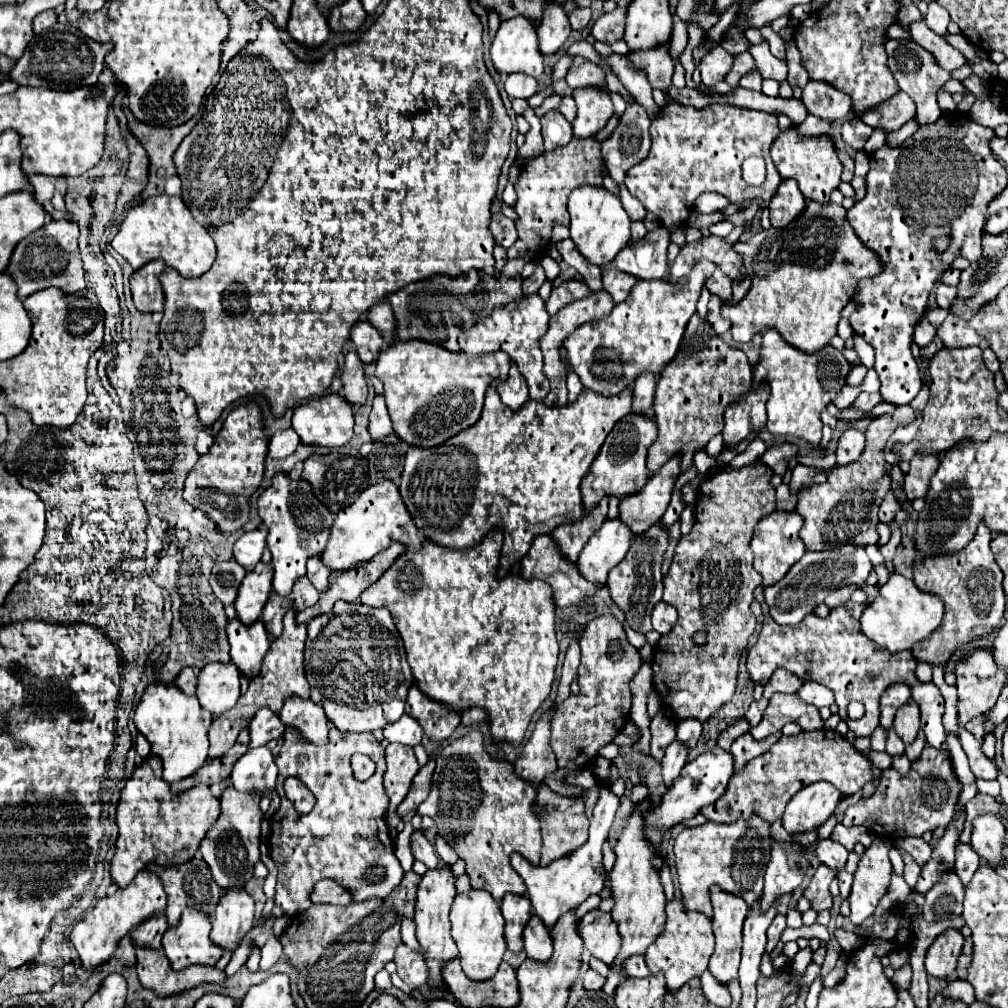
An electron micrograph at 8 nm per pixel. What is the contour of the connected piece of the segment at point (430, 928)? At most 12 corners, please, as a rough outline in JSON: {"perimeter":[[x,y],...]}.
{"perimeter":[[450,865],[428,869],[418,885],[416,937],[430,985],[456,957],[450,905],[456,897]]}

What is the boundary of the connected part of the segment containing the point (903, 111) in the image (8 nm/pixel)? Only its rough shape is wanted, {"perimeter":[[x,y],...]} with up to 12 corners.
{"perimeter":[[898,91],[884,107],[864,111],[870,127],[898,131],[914,115],[916,103]]}

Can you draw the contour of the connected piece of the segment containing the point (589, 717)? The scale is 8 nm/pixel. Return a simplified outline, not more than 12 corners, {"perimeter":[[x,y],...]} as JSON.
{"perimeter":[[614,615],[580,637],[580,693],[552,717],[562,783],[592,763],[630,715],[628,681],[642,659]]}

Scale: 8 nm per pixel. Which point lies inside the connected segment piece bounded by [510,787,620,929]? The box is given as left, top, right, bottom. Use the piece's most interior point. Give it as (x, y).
(553, 890)

